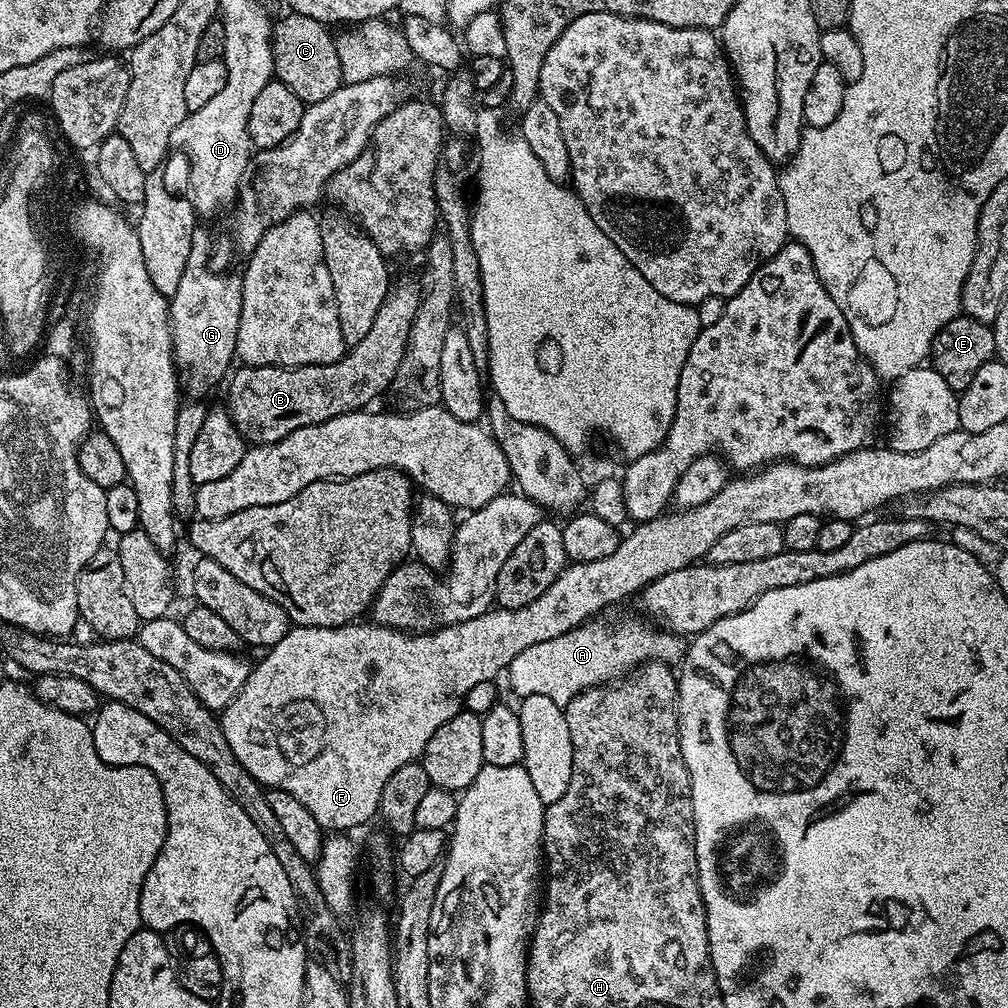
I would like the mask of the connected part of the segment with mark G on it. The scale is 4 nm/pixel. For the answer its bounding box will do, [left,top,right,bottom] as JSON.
[168,226,242,394]

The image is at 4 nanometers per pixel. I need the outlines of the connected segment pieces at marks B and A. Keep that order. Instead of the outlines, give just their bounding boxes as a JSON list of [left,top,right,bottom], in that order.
[[226,280,421,446],[506,618,686,706]]

